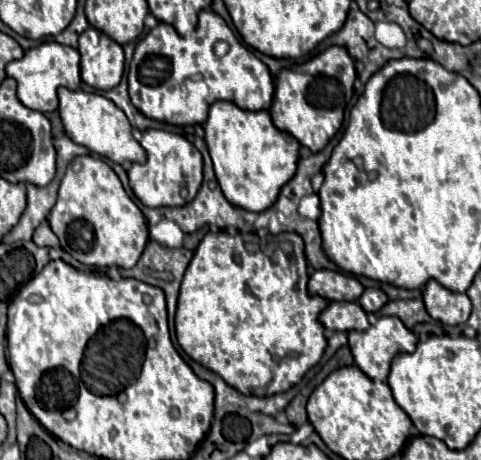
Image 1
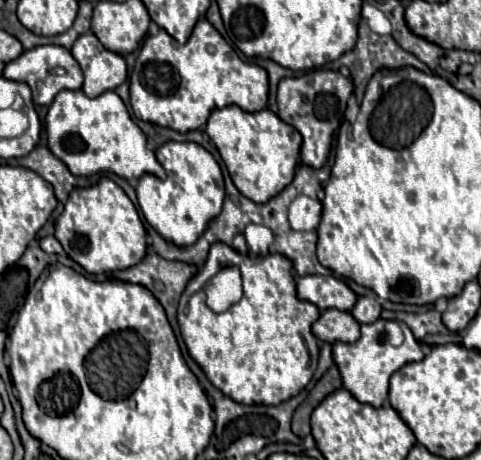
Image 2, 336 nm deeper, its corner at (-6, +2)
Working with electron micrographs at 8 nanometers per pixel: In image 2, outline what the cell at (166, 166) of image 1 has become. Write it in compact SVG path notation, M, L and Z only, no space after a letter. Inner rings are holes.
M166 142L156 150L156 158L164 166L168 178L160 180L152 174L144 174L138 180L136 194L140 210L146 222L162 234L162 238L180 248L192 246L204 234L208 224L222 212L226 196L222 170L214 156L194 142Z

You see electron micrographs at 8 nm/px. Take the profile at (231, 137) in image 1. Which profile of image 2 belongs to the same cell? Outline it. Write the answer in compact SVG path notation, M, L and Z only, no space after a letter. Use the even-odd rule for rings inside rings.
M226 106L210 114L206 134L216 144L232 182L252 202L268 202L292 182L302 136L274 112L244 112L238 106Z

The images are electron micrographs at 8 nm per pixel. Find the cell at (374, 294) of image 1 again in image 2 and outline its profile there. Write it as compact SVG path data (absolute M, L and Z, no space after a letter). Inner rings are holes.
M360 296L350 314L356 318L356 322L364 324L364 322L378 320L380 312L382 312L382 308L380 308L380 304L372 296Z

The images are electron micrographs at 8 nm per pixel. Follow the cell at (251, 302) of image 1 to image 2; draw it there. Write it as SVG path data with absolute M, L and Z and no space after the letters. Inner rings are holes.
M220 242L210 248L206 264L186 286L178 306L184 344L208 380L238 404L264 406L286 402L310 382L318 360L318 340L310 326L318 316L320 312L312 302L296 298L292 262L288 258L282 254L250 258ZM224 264L240 268L244 296L230 310L216 314L206 306L204 288Z

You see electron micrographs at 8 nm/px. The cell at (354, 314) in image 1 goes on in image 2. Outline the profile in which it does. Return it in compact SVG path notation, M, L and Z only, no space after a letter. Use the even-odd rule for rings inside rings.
M324 310L320 318L312 324L312 332L324 342L356 342L360 334L360 324L350 312Z

